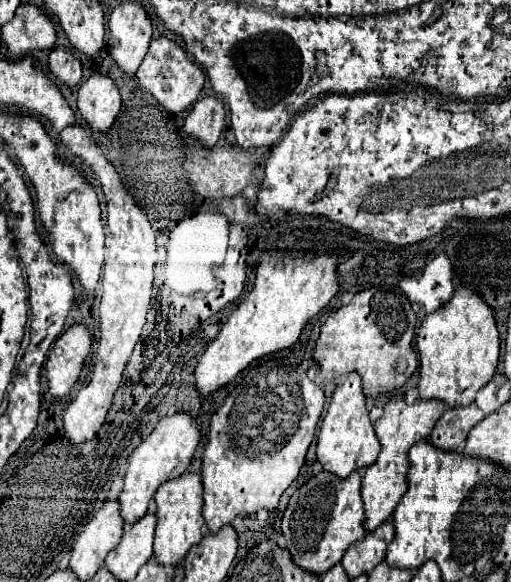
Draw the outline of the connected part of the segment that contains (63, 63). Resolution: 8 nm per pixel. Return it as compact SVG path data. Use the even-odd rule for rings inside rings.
M53 48L49 54L49 72L53 78L69 88L81 82L81 62L65 48Z

